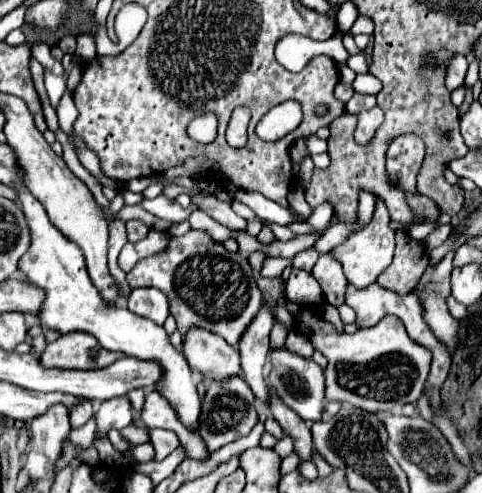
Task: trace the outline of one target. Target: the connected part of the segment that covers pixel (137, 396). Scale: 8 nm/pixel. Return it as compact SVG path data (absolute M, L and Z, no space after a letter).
M143 389L131 391L131 393L127 393L127 399L131 401L131 407L133 407L133 421L137 421L141 417L141 407L143 407L143 401L145 401L145 391Z

